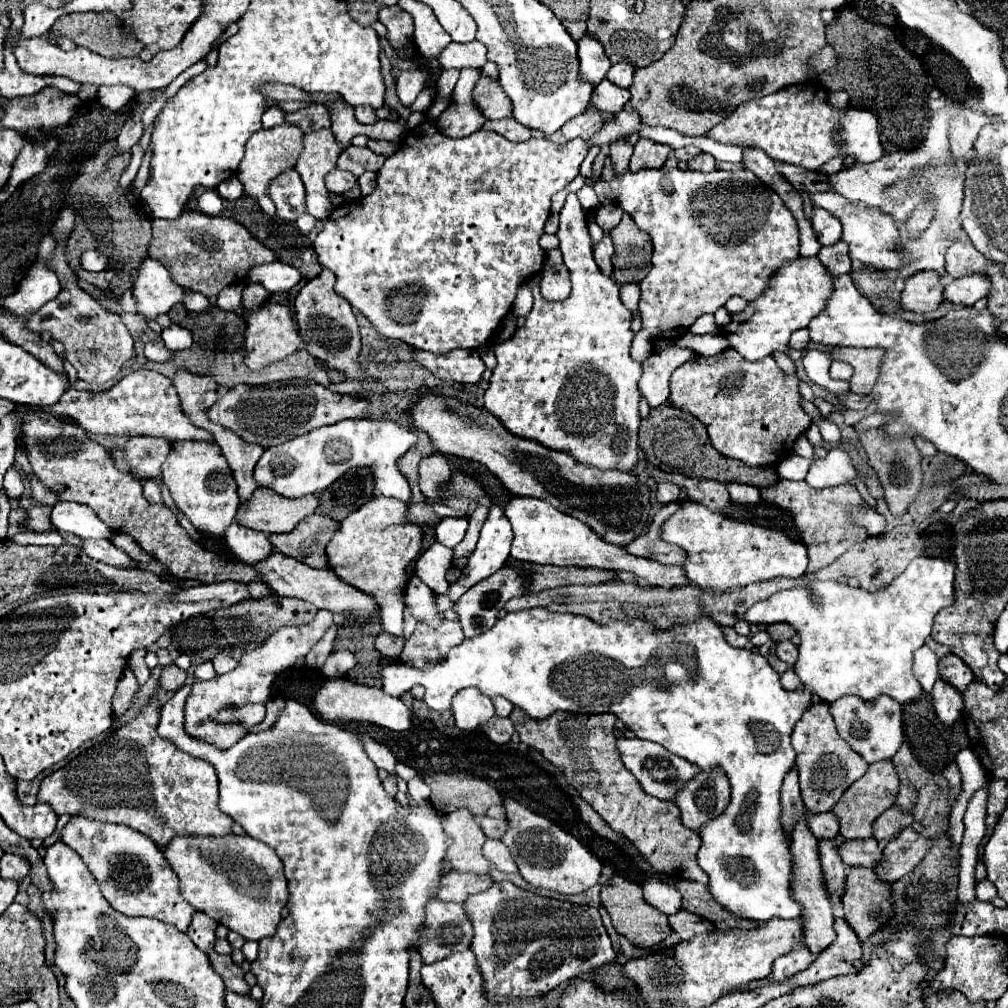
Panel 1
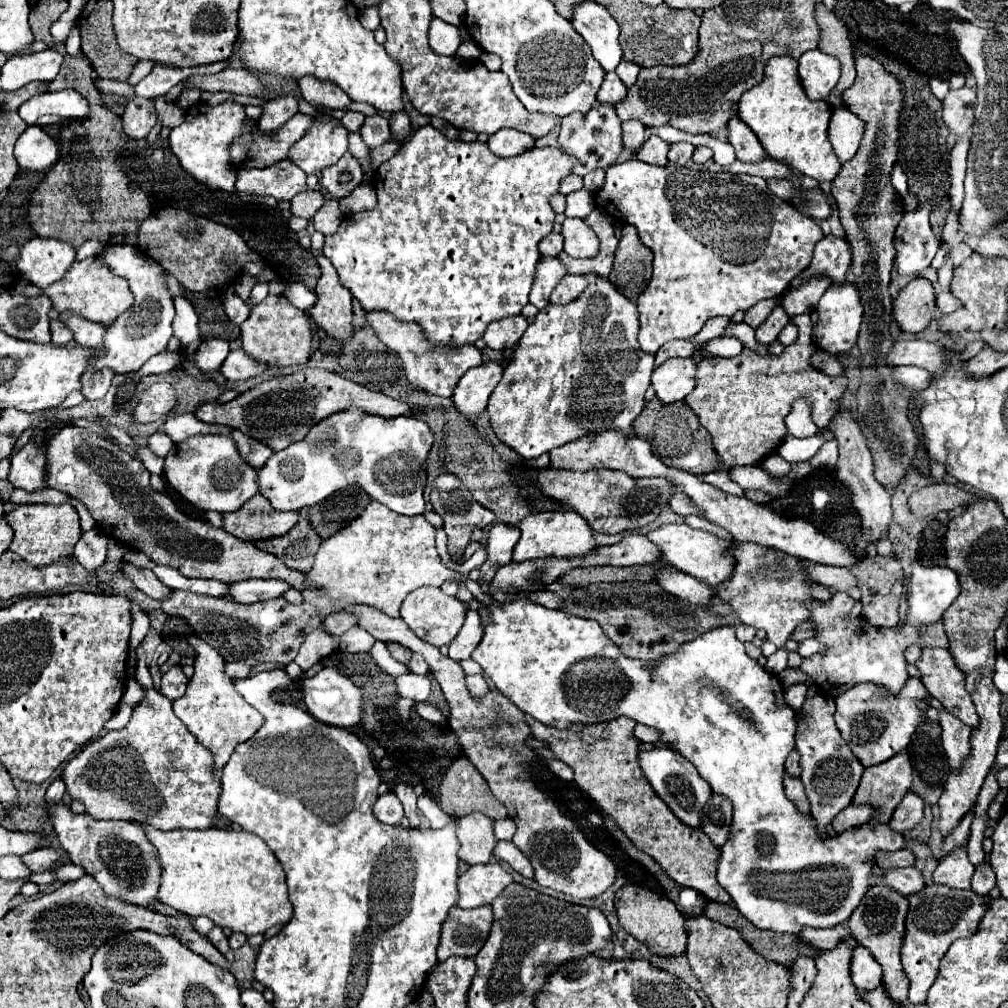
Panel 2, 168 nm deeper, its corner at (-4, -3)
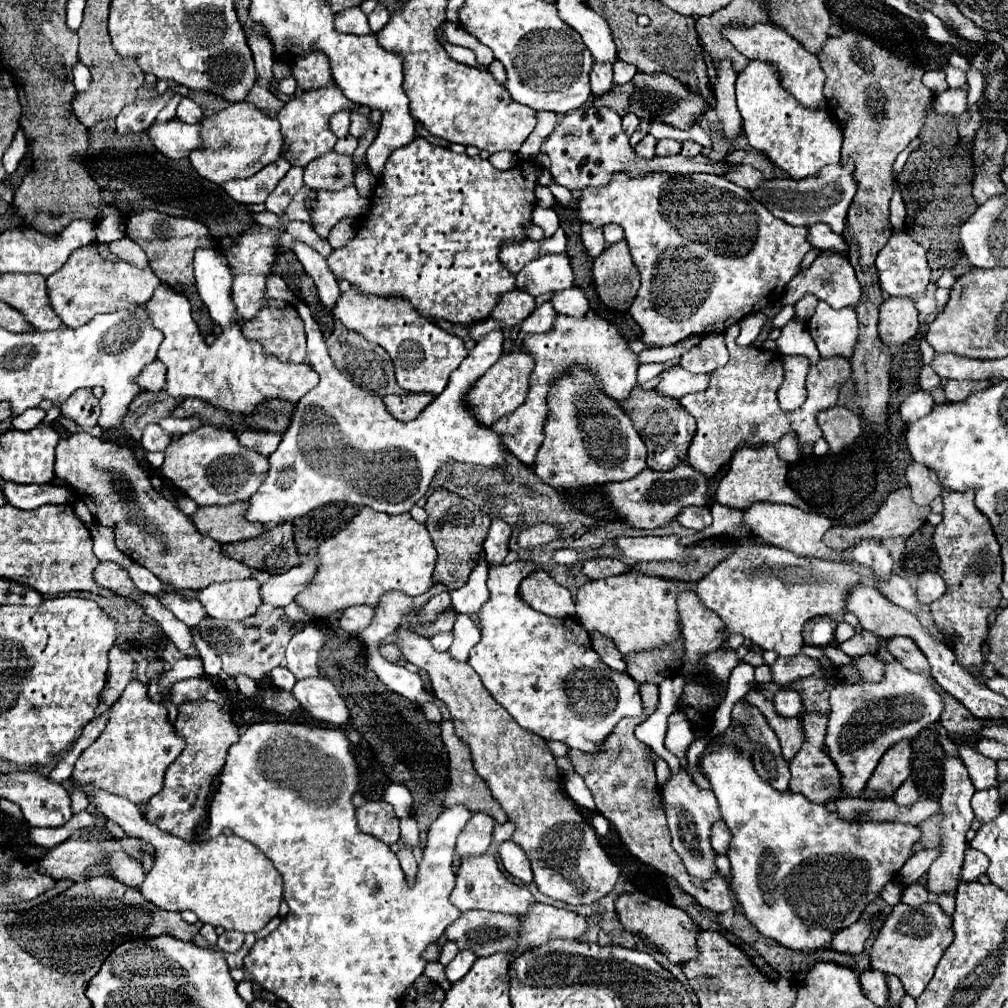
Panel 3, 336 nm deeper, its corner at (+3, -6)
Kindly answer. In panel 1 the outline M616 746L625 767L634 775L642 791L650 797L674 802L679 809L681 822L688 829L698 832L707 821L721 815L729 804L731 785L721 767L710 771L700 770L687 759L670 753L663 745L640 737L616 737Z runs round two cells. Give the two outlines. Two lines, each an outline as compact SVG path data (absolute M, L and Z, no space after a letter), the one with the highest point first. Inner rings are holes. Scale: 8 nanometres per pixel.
M616 737L616 746L625 767L634 775L642 791L650 797L663 801L674 802L675 792L679 792L679 788L683 787L684 783L690 781L700 771L697 765L689 763L687 759L683 759L679 755L670 753L663 745L658 745L648 739Z
M721 767L700 770L675 792L674 803L685 827L698 832L710 819L725 811L730 802L731 785Z

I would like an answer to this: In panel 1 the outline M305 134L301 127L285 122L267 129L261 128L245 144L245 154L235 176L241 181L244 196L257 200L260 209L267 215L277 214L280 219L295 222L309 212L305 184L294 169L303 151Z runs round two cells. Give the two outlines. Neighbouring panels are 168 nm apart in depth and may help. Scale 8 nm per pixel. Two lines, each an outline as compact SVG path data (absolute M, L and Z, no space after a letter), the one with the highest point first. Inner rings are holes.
M285 122L283 125L276 124L275 127L267 129L261 128L259 132L253 133L245 144L245 154L239 162L235 176L241 181L244 196L257 200L260 209L267 215L276 214L275 205L268 193L271 180L295 167L297 158L303 151L305 134L301 127Z
M294 168L271 180L268 193L280 219L295 222L298 217L309 212L305 184Z

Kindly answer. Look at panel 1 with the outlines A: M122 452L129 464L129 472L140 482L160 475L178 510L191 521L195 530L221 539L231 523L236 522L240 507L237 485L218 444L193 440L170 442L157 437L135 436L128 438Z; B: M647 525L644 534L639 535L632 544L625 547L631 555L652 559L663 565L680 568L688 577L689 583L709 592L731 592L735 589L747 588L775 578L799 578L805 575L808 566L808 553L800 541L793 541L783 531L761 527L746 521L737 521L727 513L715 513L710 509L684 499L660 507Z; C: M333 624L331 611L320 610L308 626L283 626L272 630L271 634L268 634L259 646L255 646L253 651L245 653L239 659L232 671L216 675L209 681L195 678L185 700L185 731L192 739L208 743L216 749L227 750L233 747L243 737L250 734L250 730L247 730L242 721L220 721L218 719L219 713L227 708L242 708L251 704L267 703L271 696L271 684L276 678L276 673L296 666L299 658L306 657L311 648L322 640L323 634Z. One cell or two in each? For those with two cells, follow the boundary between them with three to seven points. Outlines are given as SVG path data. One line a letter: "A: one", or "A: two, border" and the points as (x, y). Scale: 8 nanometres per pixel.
A: two, border (172, 442), (170, 450), (160, 466), (160, 476)
B: two, border (679, 503), (678, 509), (662, 524), (660, 536), (684, 550), (686, 553), (685, 572)
C: one

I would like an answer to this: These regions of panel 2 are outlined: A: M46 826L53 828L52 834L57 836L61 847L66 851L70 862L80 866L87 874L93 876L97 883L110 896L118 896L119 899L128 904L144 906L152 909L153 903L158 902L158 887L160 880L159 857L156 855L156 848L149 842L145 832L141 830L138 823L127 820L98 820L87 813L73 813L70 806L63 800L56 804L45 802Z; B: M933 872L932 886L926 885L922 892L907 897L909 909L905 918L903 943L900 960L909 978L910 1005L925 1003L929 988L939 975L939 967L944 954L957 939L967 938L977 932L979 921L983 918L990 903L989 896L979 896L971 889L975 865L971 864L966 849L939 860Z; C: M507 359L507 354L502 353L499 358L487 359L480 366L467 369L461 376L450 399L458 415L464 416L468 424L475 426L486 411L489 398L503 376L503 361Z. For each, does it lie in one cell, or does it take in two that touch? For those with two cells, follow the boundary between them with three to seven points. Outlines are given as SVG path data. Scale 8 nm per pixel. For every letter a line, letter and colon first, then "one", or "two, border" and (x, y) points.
A: one
B: two, border (935, 883), (960, 889), (972, 889)
C: one

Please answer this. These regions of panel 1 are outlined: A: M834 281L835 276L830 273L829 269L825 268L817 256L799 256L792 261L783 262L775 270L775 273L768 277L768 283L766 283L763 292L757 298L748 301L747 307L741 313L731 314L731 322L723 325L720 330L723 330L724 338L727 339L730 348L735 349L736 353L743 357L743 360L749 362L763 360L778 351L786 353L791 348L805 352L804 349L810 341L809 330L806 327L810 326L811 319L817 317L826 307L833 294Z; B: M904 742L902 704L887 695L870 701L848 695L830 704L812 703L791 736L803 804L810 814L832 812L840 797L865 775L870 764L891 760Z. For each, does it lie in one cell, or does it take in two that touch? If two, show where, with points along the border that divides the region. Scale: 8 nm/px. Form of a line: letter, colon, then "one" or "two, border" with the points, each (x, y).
A: two, border (805, 328), (798, 328), (789, 337), (788, 343), (792, 347)
B: two, border (829, 704), (830, 715), (838, 734), (860, 756), (870, 763)

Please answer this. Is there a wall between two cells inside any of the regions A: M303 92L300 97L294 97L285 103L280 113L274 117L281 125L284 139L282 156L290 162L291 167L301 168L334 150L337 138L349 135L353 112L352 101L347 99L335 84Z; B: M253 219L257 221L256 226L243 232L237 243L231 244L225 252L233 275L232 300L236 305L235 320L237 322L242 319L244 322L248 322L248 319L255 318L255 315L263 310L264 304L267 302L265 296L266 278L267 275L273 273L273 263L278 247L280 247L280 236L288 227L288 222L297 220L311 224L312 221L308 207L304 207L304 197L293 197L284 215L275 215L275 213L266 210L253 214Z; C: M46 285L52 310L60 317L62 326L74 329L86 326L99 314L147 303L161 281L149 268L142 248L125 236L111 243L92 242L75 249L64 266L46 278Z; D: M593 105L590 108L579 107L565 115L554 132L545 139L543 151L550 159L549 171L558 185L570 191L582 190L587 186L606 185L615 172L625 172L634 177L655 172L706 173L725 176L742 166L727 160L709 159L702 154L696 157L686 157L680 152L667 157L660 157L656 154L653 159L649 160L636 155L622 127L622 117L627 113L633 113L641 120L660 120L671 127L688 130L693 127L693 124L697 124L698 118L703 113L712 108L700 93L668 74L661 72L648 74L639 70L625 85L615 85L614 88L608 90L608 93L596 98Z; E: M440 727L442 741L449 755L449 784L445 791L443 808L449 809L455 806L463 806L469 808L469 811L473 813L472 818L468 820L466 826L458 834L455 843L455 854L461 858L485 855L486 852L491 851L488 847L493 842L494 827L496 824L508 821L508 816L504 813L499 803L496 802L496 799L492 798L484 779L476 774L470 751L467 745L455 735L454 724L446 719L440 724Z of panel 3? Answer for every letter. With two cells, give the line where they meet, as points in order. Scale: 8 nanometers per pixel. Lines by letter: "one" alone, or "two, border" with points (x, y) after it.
A: two, border (351, 111), (339, 110), (330, 119), (328, 125), (336, 138)
B: two, border (280, 216), (279, 221), (273, 226), (257, 224)
C: two, border (107, 244), (107, 248), (123, 260), (140, 268), (148, 268)
D: two, border (594, 106), (608, 106), (621, 118)
E: two, border (473, 814), (475, 812), (484, 812), (497, 823)

